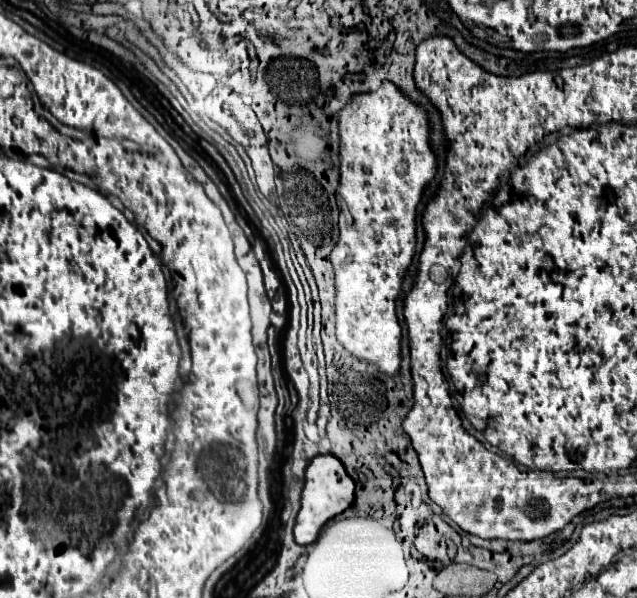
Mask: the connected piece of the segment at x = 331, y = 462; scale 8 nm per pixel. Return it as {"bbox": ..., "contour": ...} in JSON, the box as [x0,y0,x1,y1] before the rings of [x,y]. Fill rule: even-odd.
{"bbox":[295,455,355,545],"contour":[[[317,455],[305,471],[301,511],[295,523],[295,541],[299,545],[311,545],[319,537],[325,523],[335,515],[341,515],[345,509],[349,509],[353,501],[355,501],[355,481],[347,475],[345,465],[333,455]]]}

